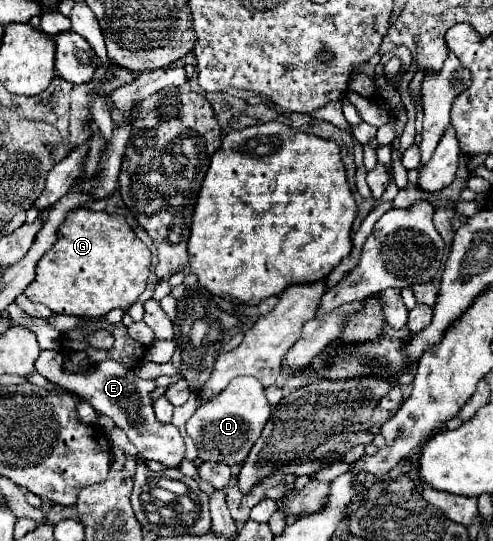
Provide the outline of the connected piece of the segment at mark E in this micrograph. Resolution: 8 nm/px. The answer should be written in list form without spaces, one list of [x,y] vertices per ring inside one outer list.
[[[41,351],[39,359],[35,361],[35,369],[45,379],[61,385],[69,393],[75,393],[75,395],[87,399],[97,413],[107,415],[117,427],[121,427],[127,433],[129,441],[139,449],[143,459],[161,461],[167,467],[175,467],[183,461],[185,445],[183,445],[181,433],[173,425],[161,425],[155,419],[153,401],[149,397],[151,391],[155,389],[153,381],[139,379],[133,371],[125,369],[121,363],[111,361],[111,359],[103,361],[103,363],[89,365],[81,373],[69,373],[63,369],[63,361],[61,361],[59,351]]]

